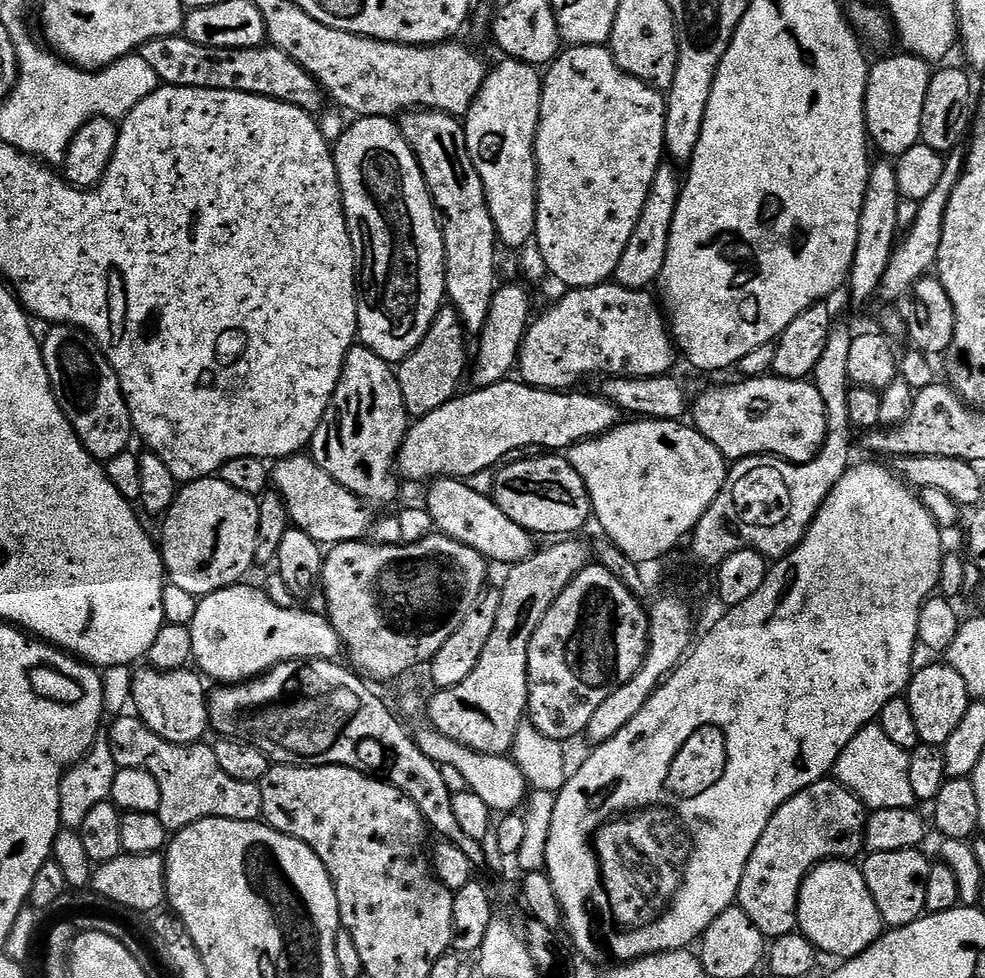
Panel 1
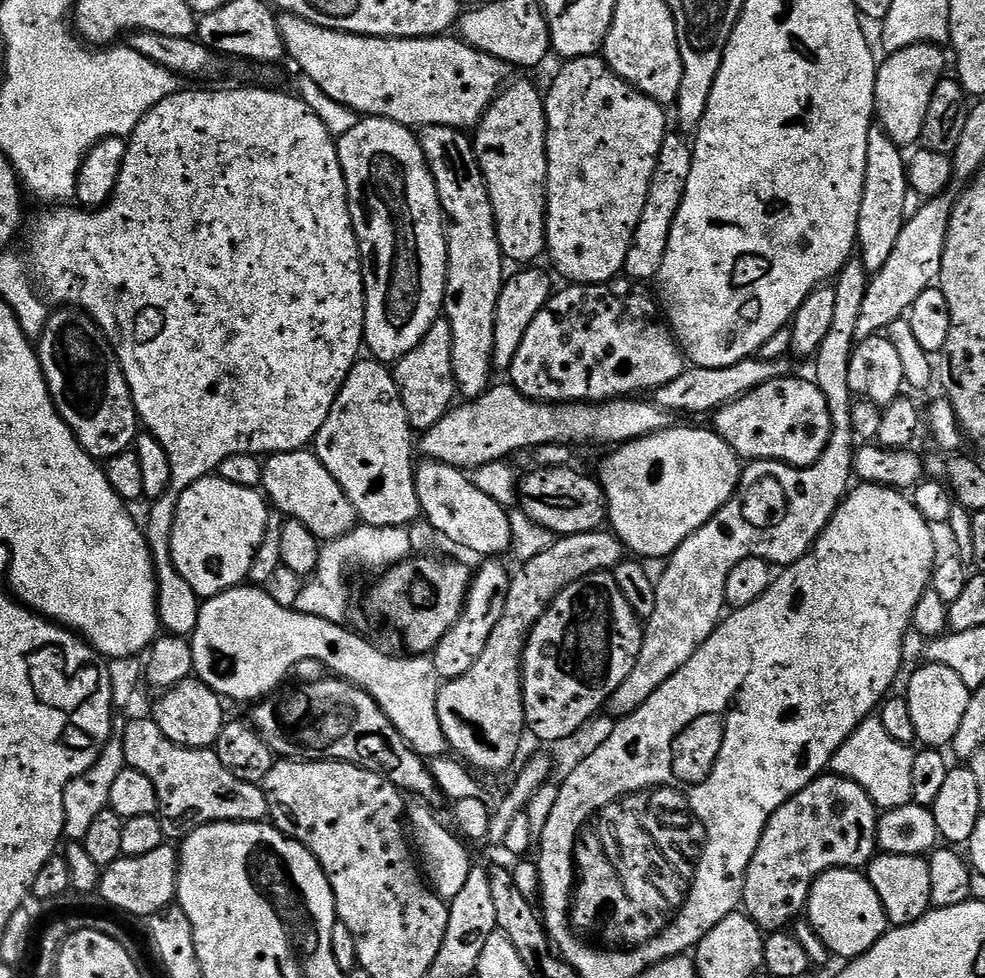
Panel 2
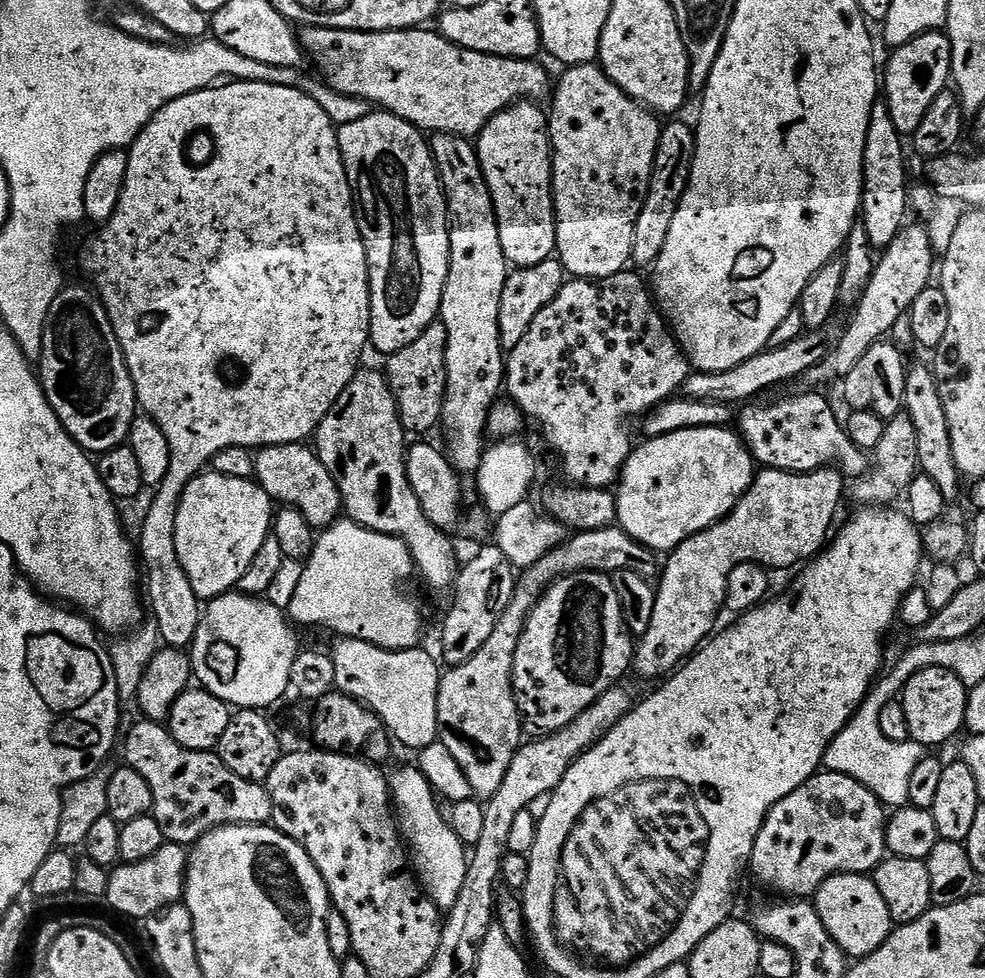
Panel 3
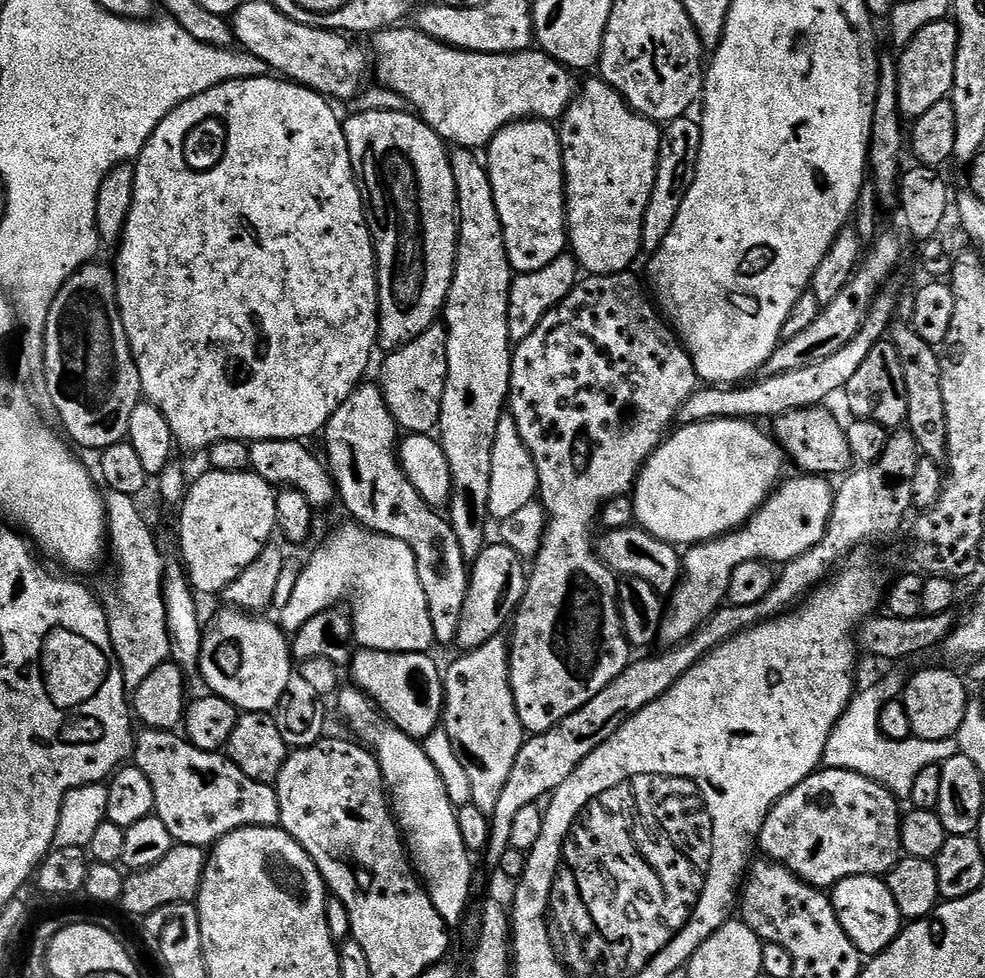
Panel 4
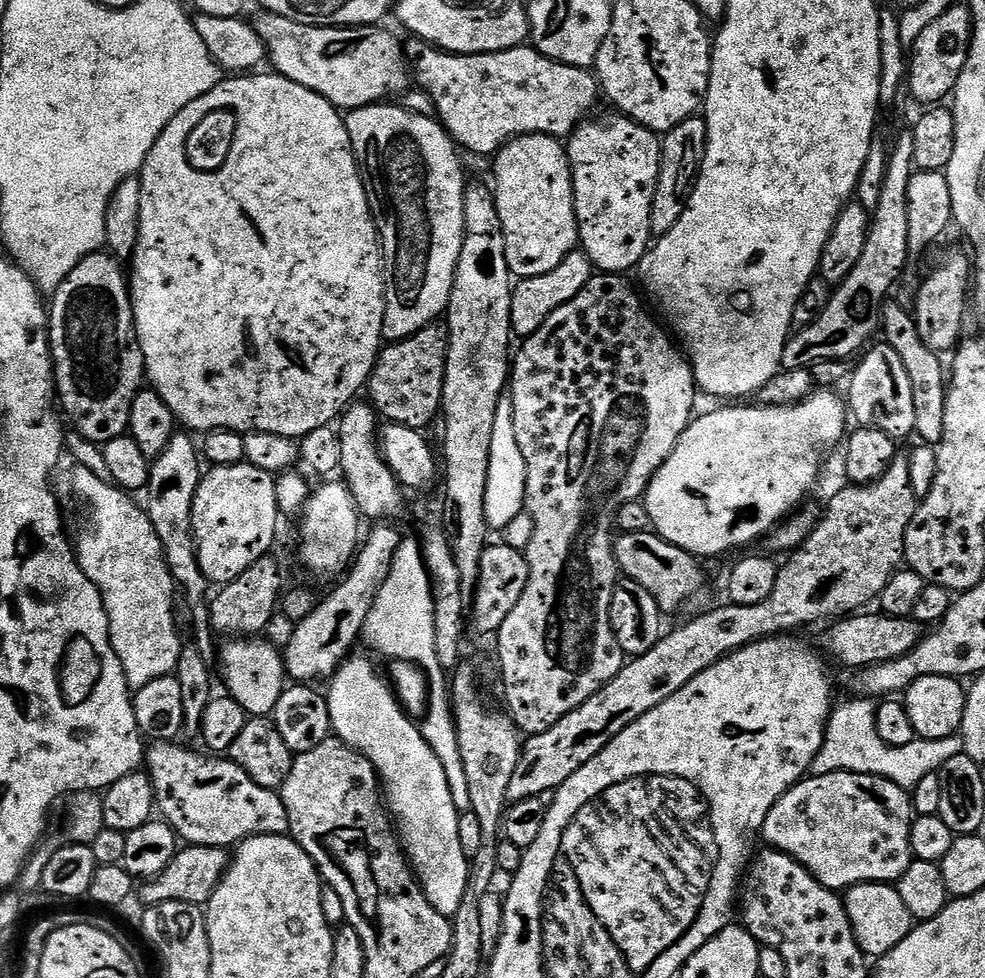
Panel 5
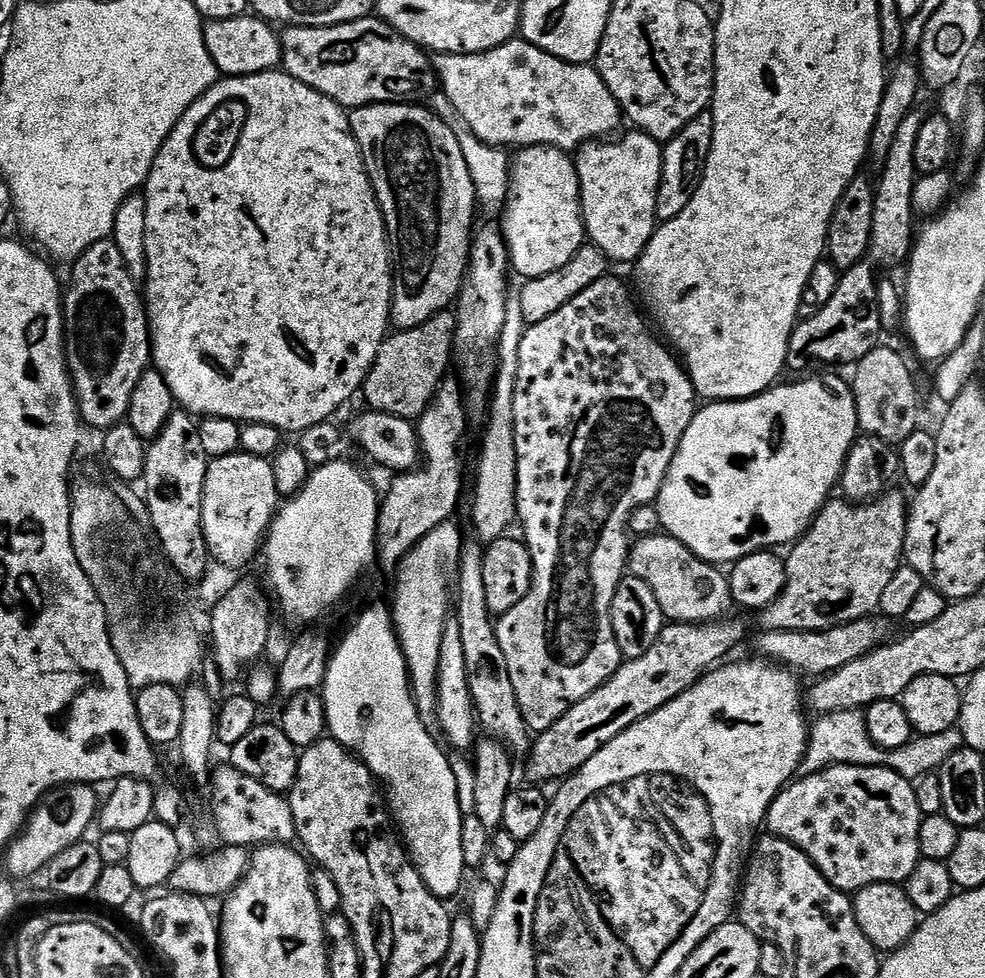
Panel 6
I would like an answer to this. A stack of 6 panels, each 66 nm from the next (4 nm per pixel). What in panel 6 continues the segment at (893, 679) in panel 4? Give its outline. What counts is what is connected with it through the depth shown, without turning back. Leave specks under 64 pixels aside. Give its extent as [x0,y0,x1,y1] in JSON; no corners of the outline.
[799,710,964,782]

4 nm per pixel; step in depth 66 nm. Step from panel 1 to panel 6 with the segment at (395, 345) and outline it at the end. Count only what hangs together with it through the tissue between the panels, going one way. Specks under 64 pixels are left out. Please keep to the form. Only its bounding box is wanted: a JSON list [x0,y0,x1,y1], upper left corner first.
[350,104,478,329]

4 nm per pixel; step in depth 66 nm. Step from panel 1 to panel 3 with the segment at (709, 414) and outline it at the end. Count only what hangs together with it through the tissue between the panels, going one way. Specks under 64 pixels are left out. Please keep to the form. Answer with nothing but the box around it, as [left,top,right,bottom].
[738,391,832,473]

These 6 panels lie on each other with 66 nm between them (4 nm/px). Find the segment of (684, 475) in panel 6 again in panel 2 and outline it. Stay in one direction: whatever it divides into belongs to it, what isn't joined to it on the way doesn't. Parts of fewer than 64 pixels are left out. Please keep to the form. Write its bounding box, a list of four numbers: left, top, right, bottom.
[598,427,742,561]

